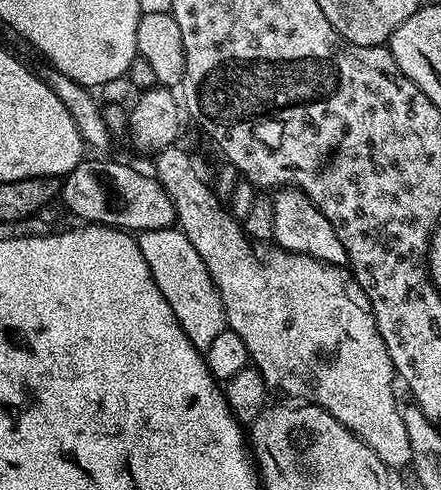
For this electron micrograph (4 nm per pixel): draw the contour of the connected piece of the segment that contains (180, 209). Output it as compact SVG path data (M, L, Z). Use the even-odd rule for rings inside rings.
M179 145L167 146L165 150L161 150L155 155L156 170L154 169L154 176L162 184L162 188L166 188L166 196L170 196L170 200L174 200L176 226L184 233L186 240L190 240L190 244L194 244L194 249L198 251L198 256L202 256L210 276L222 296L222 304L226 308L228 329L238 332L238 336L242 336L242 344L246 344L246 352L249 359L254 363L256 369L260 371L260 375L264 377L268 387L273 391L281 390L282 393L289 394L292 397L289 399L303 400L305 403L321 406L326 412L330 412L330 416L337 418L354 437L362 440L362 444L366 444L366 448L370 448L370 452L374 452L374 456L378 456L378 460L382 460L382 464L387 466L389 471L396 472L396 470L402 469L403 466L405 468L411 467L410 432L406 432L402 406L396 403L396 390L392 387L394 371L390 360L390 352L378 332L378 324L374 320L374 312L370 308L370 300L366 300L366 292L362 292L362 288L356 283L356 278L351 270L344 266L331 266L325 262L318 261L317 258L311 258L305 254L295 254L289 250L279 248L259 250L261 247L245 234L243 225L233 216L231 209L225 203L223 206L216 199L215 192L204 183L203 178L196 171L195 164L192 163L191 156L180 149Z

